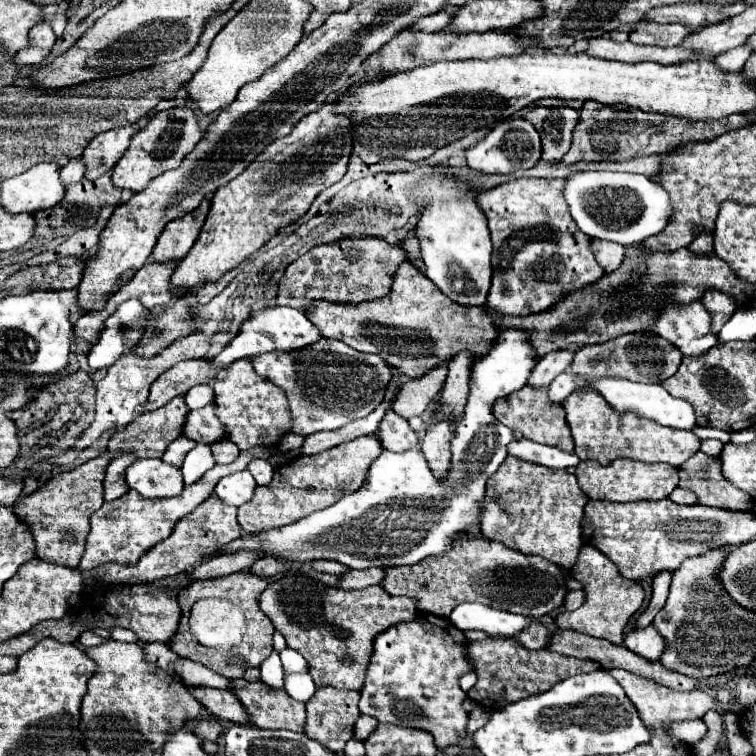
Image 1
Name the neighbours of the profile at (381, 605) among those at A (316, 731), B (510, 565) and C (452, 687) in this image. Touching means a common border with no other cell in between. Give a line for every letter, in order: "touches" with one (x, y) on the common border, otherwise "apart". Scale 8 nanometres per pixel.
A: touches (339, 688)
B: touches (400, 595)
C: touches (373, 643)

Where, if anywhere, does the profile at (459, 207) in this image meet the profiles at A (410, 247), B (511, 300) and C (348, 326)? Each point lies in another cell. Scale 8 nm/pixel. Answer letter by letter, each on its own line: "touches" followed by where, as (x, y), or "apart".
A: touches (418, 245)
B: touches (491, 248)
C: touches (447, 295)

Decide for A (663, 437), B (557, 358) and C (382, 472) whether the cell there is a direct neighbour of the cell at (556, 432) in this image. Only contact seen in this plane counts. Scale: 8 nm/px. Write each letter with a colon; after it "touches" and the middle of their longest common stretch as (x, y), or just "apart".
A: touches (568, 426)
B: touches (537, 386)
C: touches (514, 430)

